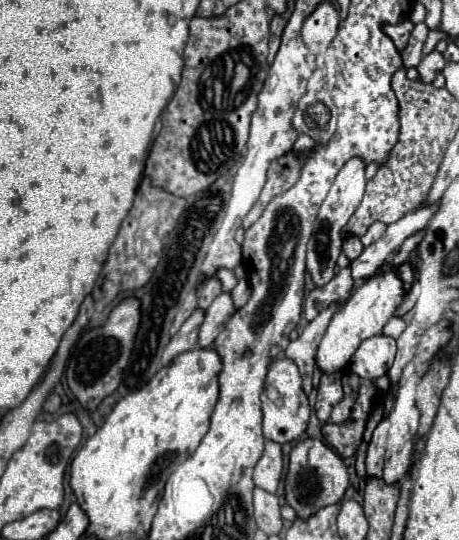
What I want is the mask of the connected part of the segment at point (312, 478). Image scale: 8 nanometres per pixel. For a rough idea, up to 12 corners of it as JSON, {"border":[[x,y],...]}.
{"border":[[324,441],[292,449],[286,503],[308,519],[340,503],[346,465]]}

